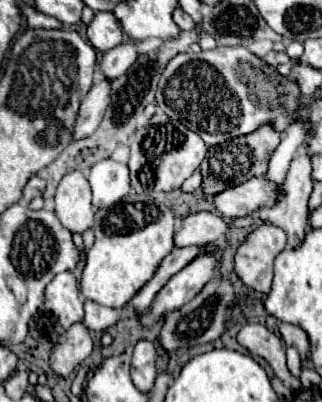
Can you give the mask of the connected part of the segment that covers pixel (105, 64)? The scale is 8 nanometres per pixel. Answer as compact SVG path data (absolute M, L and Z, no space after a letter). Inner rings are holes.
M133 41L123 43L107 53L103 53L101 61L99 61L99 71L105 79L117 79L121 75L125 75L125 71L137 61L137 49L133 45Z

